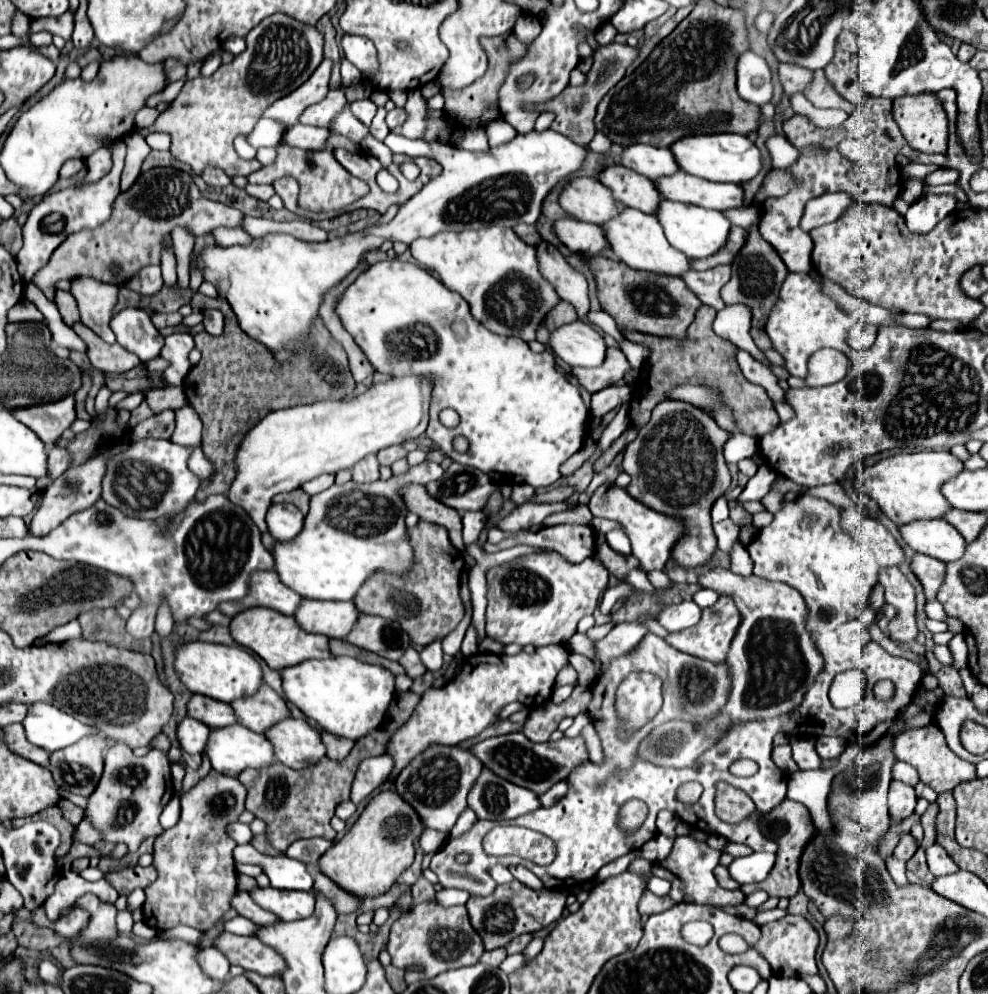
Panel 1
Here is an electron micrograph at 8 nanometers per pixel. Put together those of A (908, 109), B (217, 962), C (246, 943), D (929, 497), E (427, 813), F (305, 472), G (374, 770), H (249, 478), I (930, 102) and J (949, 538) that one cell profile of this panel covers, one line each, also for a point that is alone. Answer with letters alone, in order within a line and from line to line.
A I
B
C
D
E
F H
G
J

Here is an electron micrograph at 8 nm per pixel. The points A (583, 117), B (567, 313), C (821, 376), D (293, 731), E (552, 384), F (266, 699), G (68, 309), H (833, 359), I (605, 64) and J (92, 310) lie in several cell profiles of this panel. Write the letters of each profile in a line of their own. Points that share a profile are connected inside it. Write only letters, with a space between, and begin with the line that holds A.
A I
B
C H
D
E
F
G
J

